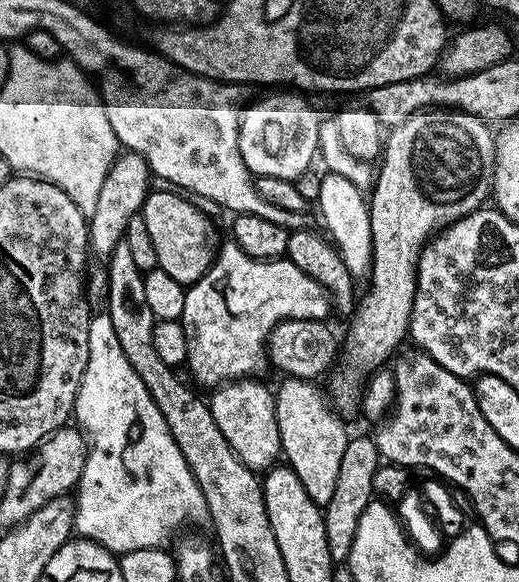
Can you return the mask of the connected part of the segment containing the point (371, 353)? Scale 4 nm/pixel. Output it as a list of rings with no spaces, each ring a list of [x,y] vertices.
[[[433,106],[425,111],[417,111],[408,121],[404,121],[400,126],[393,128],[385,136],[380,162],[376,167],[376,178],[372,183],[372,192],[368,199],[368,210],[370,212],[370,224],[372,225],[372,257],[374,262],[370,264],[370,273],[368,276],[368,284],[370,283],[370,292],[366,296],[357,300],[354,314],[349,320],[350,332],[347,333],[346,339],[344,335],[344,359],[346,355],[346,364],[342,368],[339,366],[333,372],[334,380],[328,386],[328,395],[332,400],[333,406],[339,412],[359,410],[362,402],[362,393],[364,390],[364,380],[371,373],[379,370],[383,365],[389,364],[395,358],[396,352],[407,342],[408,332],[410,330],[410,318],[412,317],[412,309],[414,308],[414,298],[416,297],[416,285],[418,284],[418,258],[422,256],[422,251],[427,243],[434,238],[438,232],[445,229],[449,223],[455,223],[457,219],[462,219],[466,215],[471,215],[473,211],[479,210],[483,206],[485,199],[489,200],[492,195],[494,186],[494,140],[495,132],[492,130],[491,124],[482,119],[478,119],[472,113],[464,113],[456,111],[452,107],[436,107]]]

